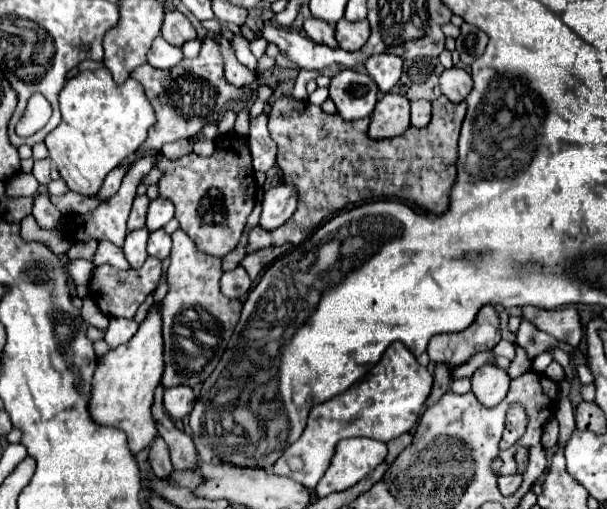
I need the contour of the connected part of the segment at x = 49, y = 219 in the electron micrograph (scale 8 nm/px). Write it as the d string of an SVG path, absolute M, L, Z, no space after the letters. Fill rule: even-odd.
M40 195L36 201L34 201L34 209L32 209L32 215L36 219L36 223L42 227L42 229L54 229L56 223L60 221L60 211L50 203L50 199L46 195Z

